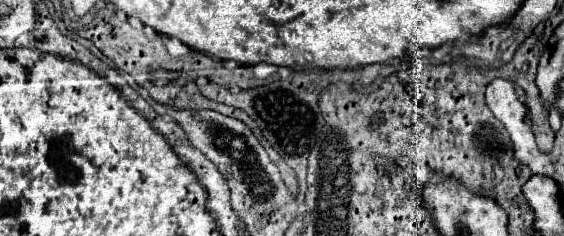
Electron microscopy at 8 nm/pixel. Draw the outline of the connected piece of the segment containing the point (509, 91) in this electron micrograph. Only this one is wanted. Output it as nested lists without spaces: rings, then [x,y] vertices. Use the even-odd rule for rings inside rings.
[[[494,79],[486,87],[486,103],[494,113],[494,117],[500,119],[508,129],[514,145],[536,147],[530,137],[530,129],[524,123],[524,105],[518,99],[514,85],[510,81]]]

